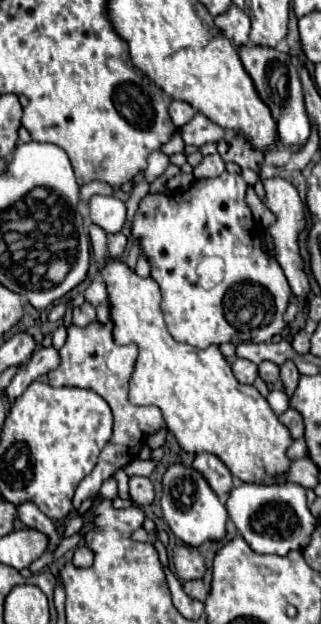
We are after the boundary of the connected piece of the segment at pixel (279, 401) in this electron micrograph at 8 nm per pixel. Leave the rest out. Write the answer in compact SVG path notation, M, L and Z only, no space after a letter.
M271 391L269 397L267 397L267 401L269 401L271 409L273 409L277 415L281 415L281 413L289 407L289 399L287 399L287 395L285 395L283 391Z

